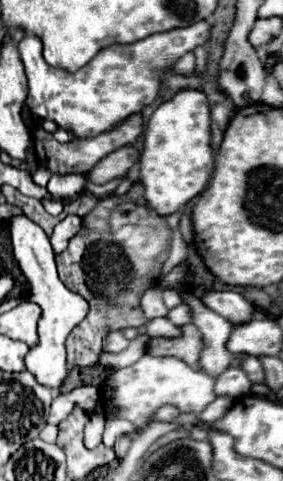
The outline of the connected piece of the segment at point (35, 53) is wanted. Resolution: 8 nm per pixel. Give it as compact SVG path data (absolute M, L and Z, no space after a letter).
M201 20L197 24L191 24L189 28L173 28L169 32L157 32L157 34L137 40L133 44L113 44L113 46L107 46L101 52L97 52L91 62L87 62L83 68L79 68L77 72L71 74L63 68L55 68L55 66L47 64L43 58L43 52L41 52L41 40L37 40L37 36L27 34L19 42L19 54L25 62L25 72L27 72L27 80L29 80L27 108L33 114L37 114L39 118L53 120L59 124L59 128L75 132L79 138L93 138L93 136L113 128L115 124L123 122L129 114L141 112L147 104L151 104L157 98L163 72L167 72L167 68L183 54L195 50L197 46L205 46L209 42L209 36L211 36L211 24L207 20Z

